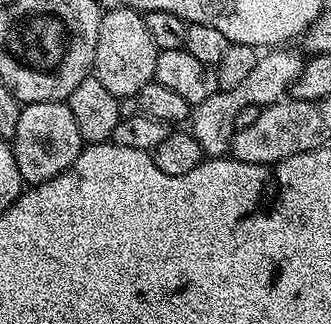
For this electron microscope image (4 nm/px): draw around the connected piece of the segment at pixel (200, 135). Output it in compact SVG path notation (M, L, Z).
M292 47L269 48L261 56L254 71L250 71L250 76L242 83L238 83L238 87L220 88L217 93L210 95L210 99L195 105L190 118L190 132L194 139L198 139L198 147L202 147L205 158L220 159L231 150L232 134L237 130L236 120L242 107L257 103L261 106L275 105L291 90L302 71L306 57L299 48L296 48L297 50L288 48Z

